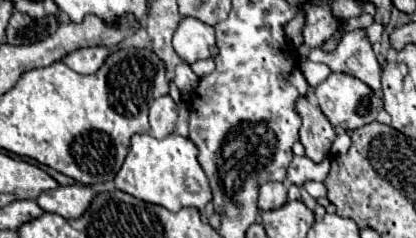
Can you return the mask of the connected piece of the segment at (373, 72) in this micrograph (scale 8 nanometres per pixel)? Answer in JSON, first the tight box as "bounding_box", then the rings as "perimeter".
{"bounding_box":[309,30,381,96],"perimeter":[[[363,30],[345,34],[337,50],[333,50],[331,54],[325,54],[319,48],[315,48],[311,50],[309,58],[315,62],[325,62],[333,72],[345,72],[359,78],[375,94],[381,96],[381,64],[377,62],[371,42],[365,38]]]}

